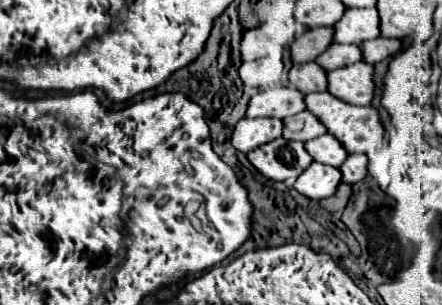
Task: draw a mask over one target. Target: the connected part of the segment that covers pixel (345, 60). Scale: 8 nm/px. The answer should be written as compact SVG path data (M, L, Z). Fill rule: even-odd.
M331 44L331 48L327 48L327 52L323 52L317 60L319 66L327 68L327 72L335 70L335 68L343 68L355 62L363 60L363 50L357 44Z

